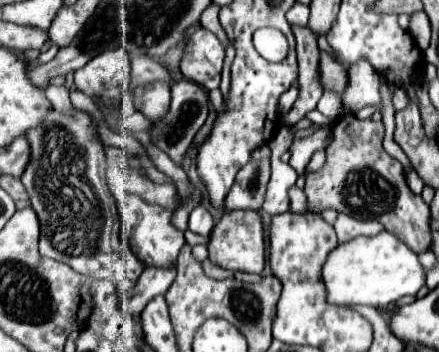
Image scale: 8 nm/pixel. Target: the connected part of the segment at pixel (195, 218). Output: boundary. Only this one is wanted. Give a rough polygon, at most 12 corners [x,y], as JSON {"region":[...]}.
{"region":[[204,206],[190,214],[190,230],[208,236],[214,220]]}

